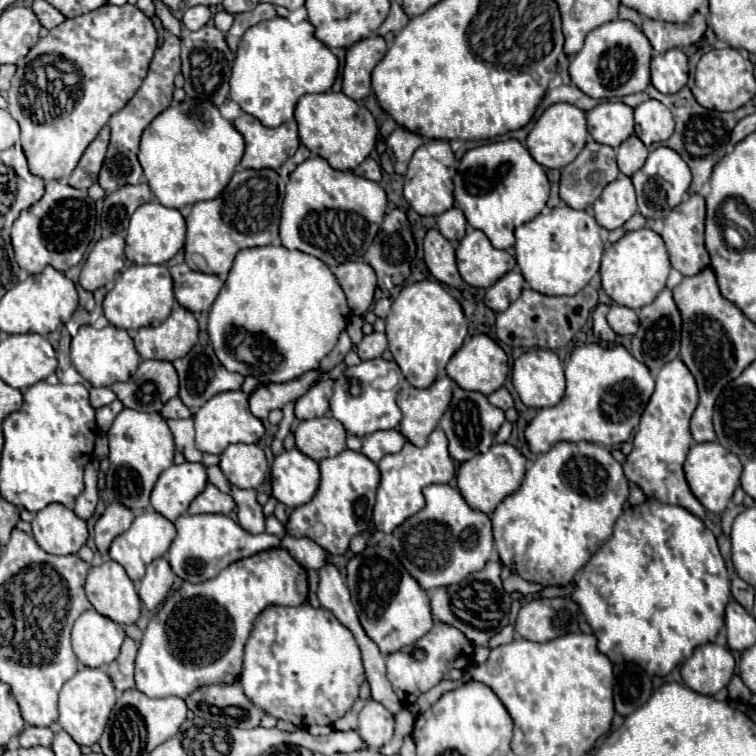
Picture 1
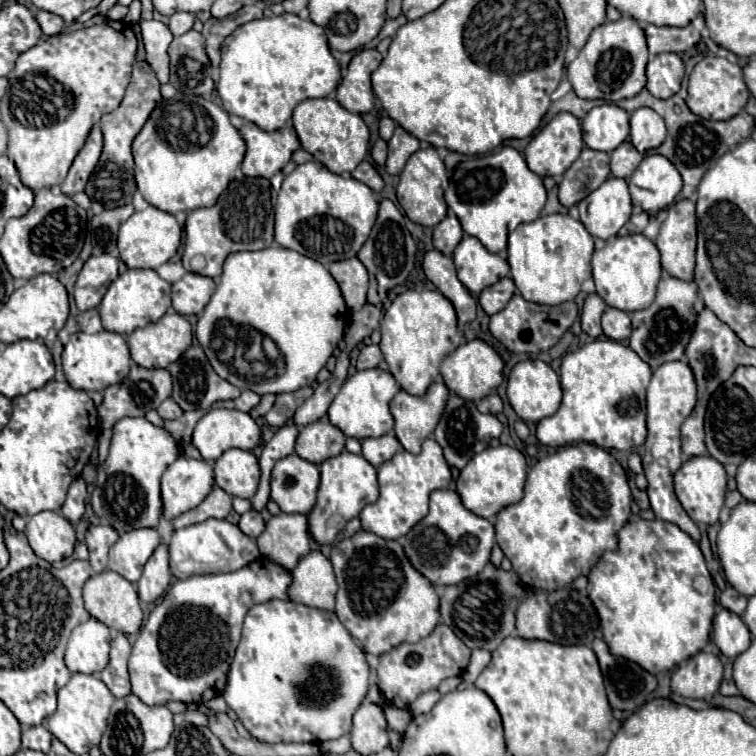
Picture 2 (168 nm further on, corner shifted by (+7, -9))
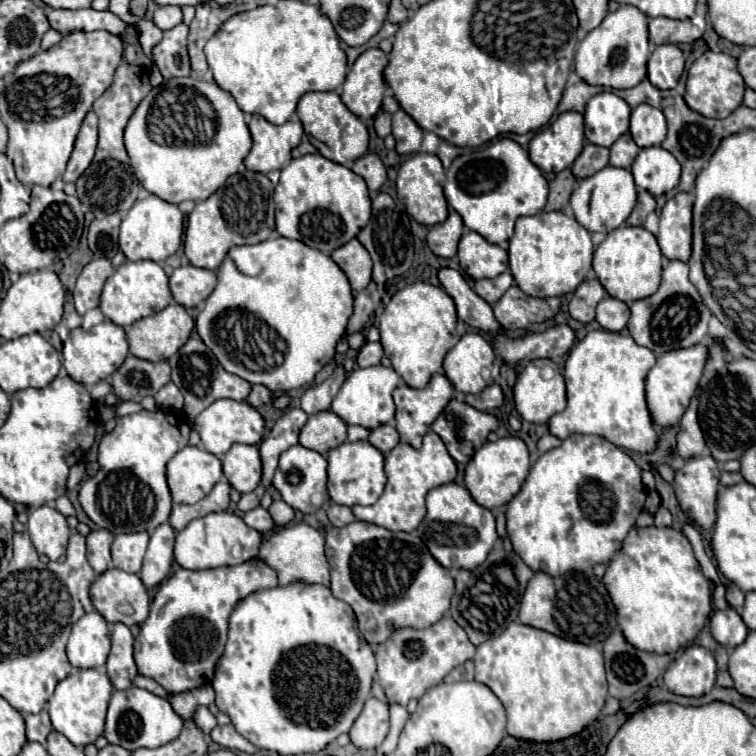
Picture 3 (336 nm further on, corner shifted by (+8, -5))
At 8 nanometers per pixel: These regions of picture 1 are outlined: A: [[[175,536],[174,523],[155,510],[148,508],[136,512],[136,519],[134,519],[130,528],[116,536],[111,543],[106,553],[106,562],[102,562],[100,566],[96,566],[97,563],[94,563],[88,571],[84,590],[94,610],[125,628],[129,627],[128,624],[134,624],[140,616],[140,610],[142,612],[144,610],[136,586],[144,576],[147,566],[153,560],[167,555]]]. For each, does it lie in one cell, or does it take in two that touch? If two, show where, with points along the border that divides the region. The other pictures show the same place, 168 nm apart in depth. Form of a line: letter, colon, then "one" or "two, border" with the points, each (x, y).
A: two, border (107, 557), (116, 561), (123, 568), (127, 576), (136, 584)

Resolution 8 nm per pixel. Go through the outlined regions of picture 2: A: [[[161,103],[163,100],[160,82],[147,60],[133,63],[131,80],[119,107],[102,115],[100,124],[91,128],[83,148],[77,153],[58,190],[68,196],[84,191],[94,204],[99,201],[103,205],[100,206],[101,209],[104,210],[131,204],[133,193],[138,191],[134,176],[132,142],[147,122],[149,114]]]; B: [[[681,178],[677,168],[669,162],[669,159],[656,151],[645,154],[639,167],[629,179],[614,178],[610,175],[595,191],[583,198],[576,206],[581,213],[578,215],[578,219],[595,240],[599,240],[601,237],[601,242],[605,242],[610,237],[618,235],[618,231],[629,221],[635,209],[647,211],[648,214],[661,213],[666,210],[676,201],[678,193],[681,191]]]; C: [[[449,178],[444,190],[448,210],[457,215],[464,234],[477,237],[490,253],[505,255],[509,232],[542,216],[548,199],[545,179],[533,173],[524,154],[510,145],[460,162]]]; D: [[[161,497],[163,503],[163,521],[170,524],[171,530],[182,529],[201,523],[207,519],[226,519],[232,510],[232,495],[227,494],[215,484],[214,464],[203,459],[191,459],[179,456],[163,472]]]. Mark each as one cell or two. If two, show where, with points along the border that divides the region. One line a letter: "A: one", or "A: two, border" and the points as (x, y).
A: two, border (100, 124), (99, 128), (103, 137), (103, 144), (96, 165), (86, 180), (84, 190)
B: two, border (626, 179), (631, 204), (635, 208)
C: one
D: two, border (214, 483), (211, 490), (198, 504), (176, 516), (170, 523)

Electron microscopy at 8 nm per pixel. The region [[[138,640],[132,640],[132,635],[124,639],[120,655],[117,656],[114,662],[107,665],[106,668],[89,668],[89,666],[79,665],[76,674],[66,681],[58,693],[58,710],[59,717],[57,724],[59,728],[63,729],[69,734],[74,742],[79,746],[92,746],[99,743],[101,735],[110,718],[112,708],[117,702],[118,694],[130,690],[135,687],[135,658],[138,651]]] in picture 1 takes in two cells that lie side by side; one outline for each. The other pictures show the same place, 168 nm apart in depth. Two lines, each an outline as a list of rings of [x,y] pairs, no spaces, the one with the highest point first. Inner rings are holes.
[[[129,635],[124,639],[120,655],[105,668],[118,694],[135,687],[135,658],[138,647],[138,640],[135,639],[134,642],[132,635]]]
[[[79,665],[76,674],[63,684],[58,696],[59,728],[68,733],[79,746],[89,747],[99,743],[118,697],[105,668]]]

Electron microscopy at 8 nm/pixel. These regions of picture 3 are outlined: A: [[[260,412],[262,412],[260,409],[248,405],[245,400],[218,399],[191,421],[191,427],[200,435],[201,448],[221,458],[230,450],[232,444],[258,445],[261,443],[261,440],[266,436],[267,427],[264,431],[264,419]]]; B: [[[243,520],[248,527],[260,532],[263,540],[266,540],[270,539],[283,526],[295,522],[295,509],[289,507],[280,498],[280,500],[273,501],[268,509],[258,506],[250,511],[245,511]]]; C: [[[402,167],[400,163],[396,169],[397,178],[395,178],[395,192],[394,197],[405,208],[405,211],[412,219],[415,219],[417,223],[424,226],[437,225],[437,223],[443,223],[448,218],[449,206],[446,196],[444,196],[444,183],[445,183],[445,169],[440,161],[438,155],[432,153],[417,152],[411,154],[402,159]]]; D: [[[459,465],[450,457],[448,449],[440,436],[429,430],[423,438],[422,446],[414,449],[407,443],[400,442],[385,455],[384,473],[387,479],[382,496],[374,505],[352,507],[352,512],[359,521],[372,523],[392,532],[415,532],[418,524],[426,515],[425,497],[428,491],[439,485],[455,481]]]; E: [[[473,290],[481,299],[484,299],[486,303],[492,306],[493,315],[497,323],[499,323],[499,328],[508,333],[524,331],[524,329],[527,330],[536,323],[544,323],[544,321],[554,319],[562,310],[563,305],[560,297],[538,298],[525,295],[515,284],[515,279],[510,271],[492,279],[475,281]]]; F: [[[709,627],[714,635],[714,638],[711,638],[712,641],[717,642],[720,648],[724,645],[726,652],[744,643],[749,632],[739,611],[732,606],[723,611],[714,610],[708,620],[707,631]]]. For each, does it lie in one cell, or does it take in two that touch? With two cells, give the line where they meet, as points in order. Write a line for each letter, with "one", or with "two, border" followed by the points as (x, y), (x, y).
A: one
B: two, border (267, 509), (272, 525), (269, 529), (260, 533)
C: one
D: one
E: two, border (514, 284), (502, 294), (492, 305)
F: one

